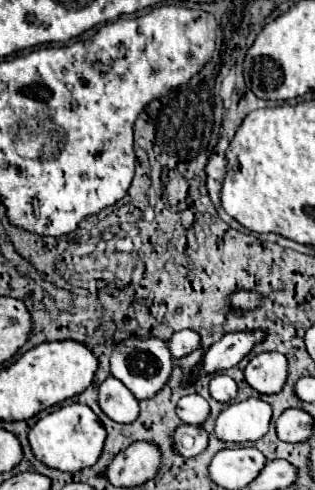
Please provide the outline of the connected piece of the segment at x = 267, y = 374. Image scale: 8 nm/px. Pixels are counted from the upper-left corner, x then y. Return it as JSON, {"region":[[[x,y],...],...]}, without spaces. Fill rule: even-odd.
{"region":[[[259,353],[245,367],[245,381],[263,395],[279,393],[287,379],[287,359],[281,353]]]}

